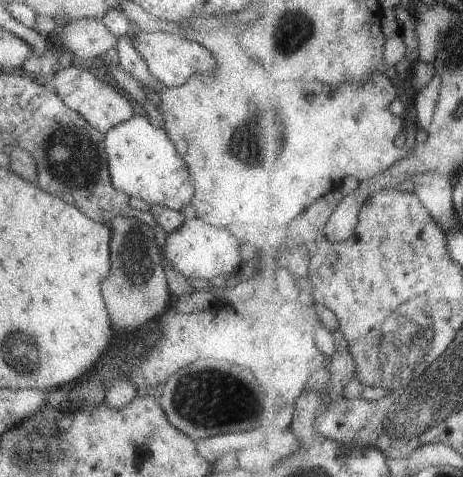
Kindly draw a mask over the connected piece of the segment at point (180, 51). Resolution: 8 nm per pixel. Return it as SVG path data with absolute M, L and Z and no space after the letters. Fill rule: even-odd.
M156 31L155 33L141 32L133 34L133 49L143 57L148 73L155 80L160 81L165 88L180 87L195 75L211 75L215 69L215 59L210 53L197 43L172 35L169 32Z

